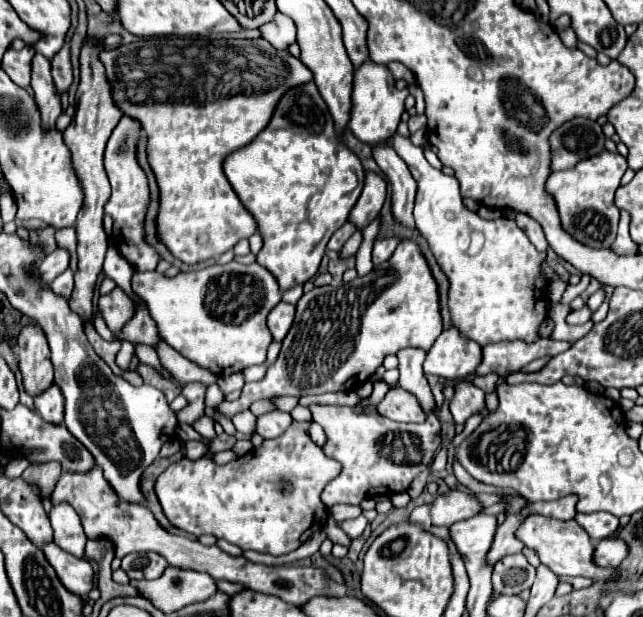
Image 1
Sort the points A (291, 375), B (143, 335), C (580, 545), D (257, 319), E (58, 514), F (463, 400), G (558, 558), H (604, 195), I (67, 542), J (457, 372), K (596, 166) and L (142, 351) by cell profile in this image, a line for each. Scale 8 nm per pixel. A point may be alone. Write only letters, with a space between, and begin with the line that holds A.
A
B
C G
D
E I
F
H K
J
L

